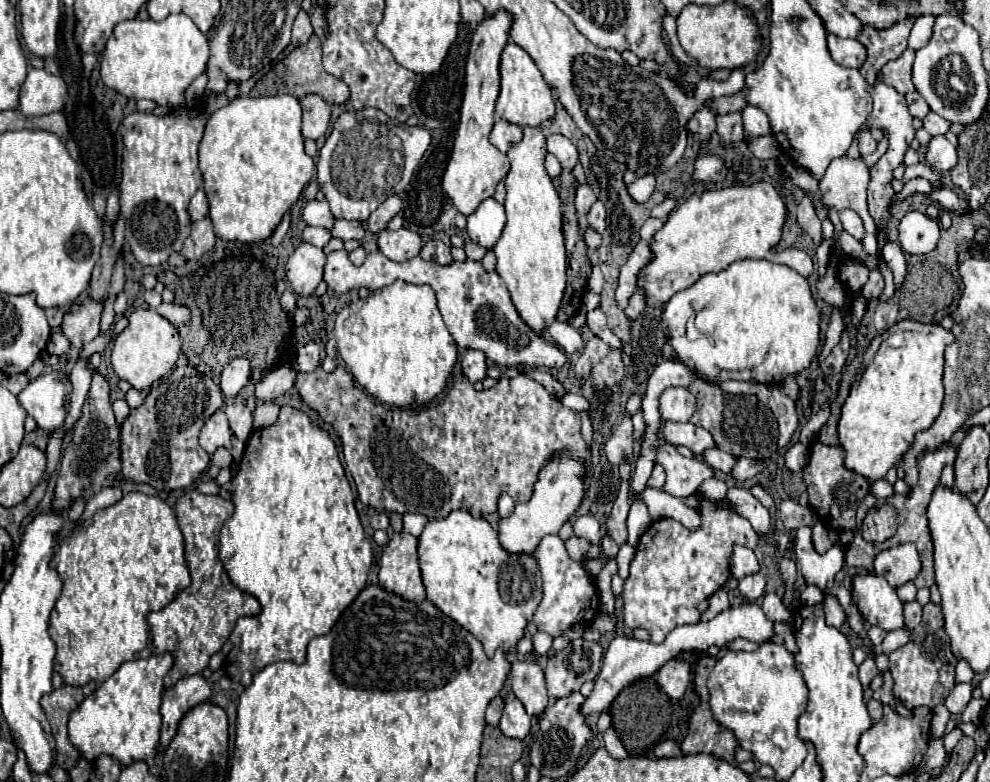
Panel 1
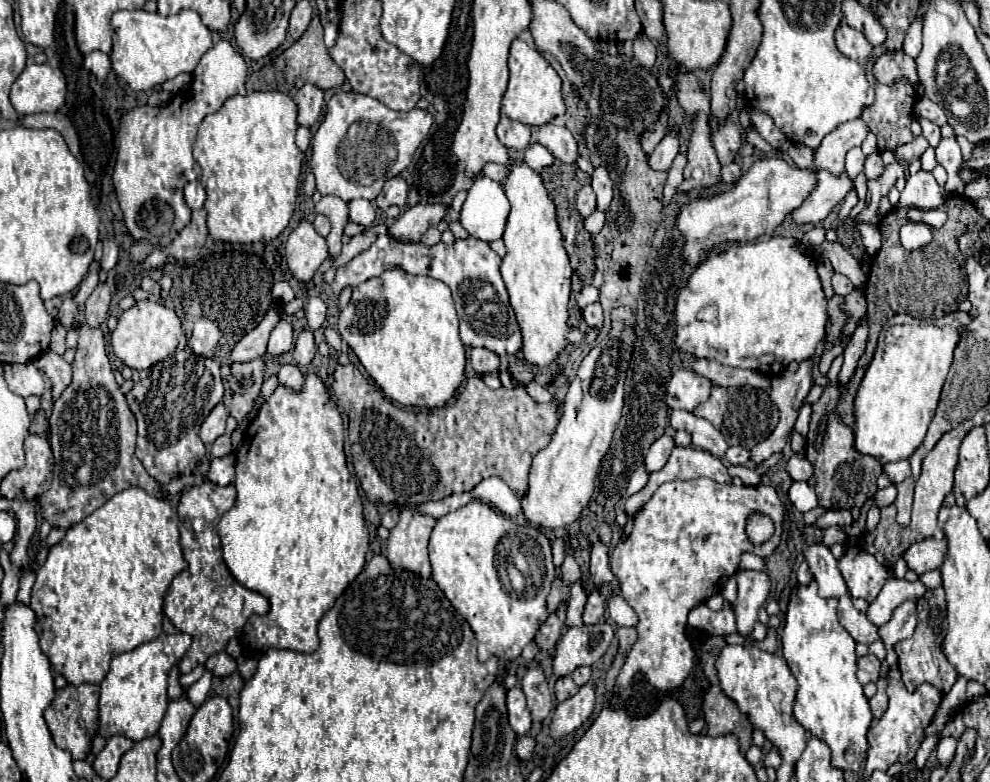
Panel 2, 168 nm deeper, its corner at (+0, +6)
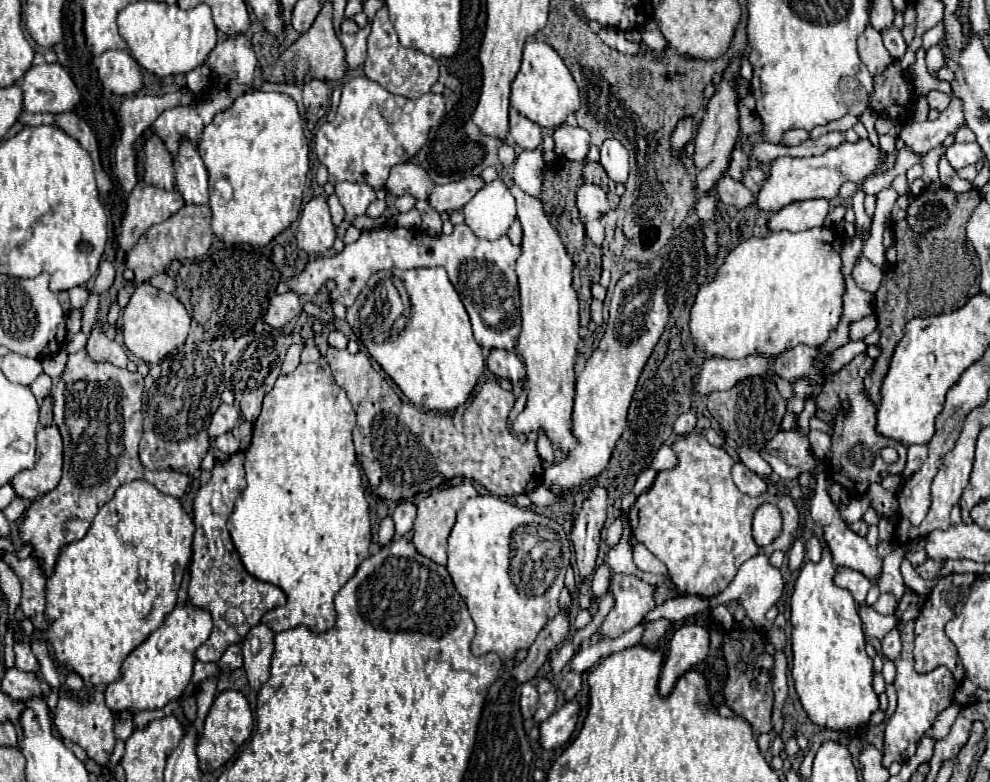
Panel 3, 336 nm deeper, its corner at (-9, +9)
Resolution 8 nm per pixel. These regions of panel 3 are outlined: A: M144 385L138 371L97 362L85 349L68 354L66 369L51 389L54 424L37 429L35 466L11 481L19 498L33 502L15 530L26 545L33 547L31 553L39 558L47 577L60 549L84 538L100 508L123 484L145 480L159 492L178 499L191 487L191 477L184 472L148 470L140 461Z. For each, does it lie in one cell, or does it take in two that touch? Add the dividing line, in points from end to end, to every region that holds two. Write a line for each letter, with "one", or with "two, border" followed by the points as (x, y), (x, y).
A: two, border (54, 423), (62, 440), (61, 475), (59, 481), (52, 489), (32, 501)

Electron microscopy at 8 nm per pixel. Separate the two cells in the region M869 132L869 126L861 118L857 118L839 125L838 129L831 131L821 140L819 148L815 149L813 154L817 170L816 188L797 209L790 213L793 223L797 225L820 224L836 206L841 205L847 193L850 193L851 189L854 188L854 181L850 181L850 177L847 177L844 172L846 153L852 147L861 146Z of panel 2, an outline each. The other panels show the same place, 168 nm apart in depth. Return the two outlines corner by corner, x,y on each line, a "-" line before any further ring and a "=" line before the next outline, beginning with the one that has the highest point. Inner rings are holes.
861,118
846,121
838,129
828,133
814,150
813,161
816,170
827,170
840,177
845,170
846,153
852,147
861,146
870,132
869,126
=
817,170
815,190
790,213
793,223
822,223
836,206
841,205
847,193
854,188
853,184
854,181
850,181
845,172
840,177
834,177
827,170

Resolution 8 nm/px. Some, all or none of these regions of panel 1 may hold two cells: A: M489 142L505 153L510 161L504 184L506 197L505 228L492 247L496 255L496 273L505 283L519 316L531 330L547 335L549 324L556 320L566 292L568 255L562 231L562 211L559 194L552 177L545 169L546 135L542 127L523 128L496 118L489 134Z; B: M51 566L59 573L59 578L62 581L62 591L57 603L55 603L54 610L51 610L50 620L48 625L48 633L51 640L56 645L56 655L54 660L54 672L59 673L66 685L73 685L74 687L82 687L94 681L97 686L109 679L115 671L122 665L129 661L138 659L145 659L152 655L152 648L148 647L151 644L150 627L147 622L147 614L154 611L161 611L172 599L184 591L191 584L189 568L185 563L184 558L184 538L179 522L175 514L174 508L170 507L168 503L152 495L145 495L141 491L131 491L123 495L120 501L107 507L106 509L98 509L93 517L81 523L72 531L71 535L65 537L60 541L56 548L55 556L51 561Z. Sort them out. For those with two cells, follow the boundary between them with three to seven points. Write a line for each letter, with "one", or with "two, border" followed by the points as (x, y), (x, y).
A: two, border (522, 128), (522, 136), (506, 151), (506, 154)
B: one

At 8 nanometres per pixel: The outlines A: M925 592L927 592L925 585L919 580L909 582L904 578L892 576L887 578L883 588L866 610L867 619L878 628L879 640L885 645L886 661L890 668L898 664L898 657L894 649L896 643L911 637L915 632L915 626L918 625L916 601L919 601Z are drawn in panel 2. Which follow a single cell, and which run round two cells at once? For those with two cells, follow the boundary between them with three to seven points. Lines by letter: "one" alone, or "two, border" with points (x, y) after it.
A: two, border (915, 601), (907, 599), (901, 602), (894, 609), (890, 618), (877, 627)

